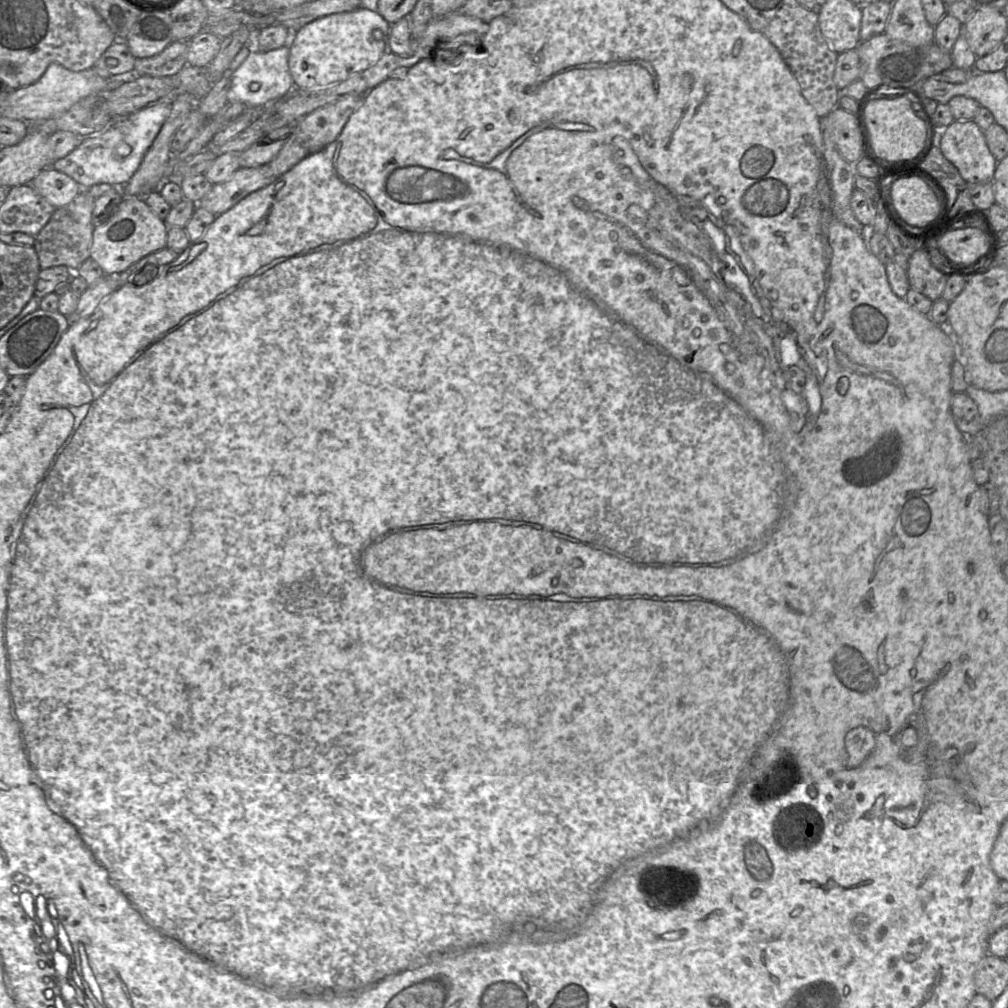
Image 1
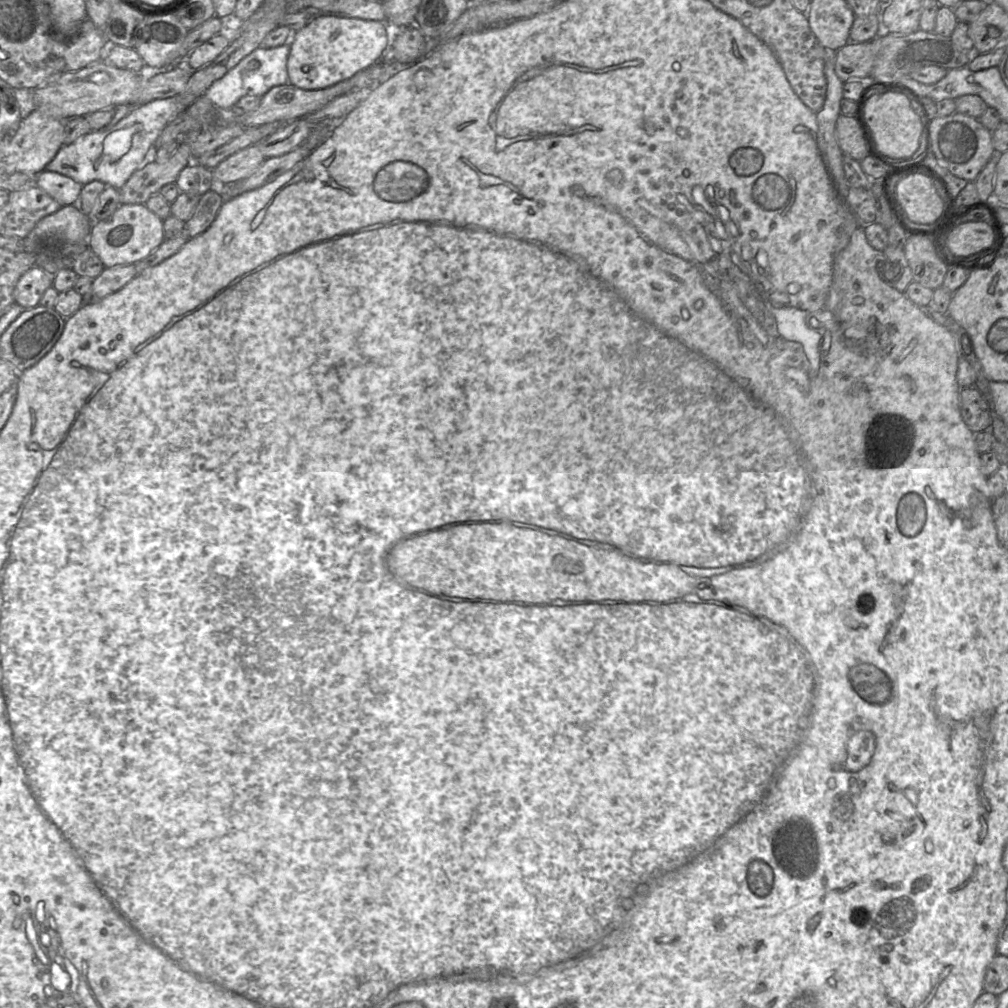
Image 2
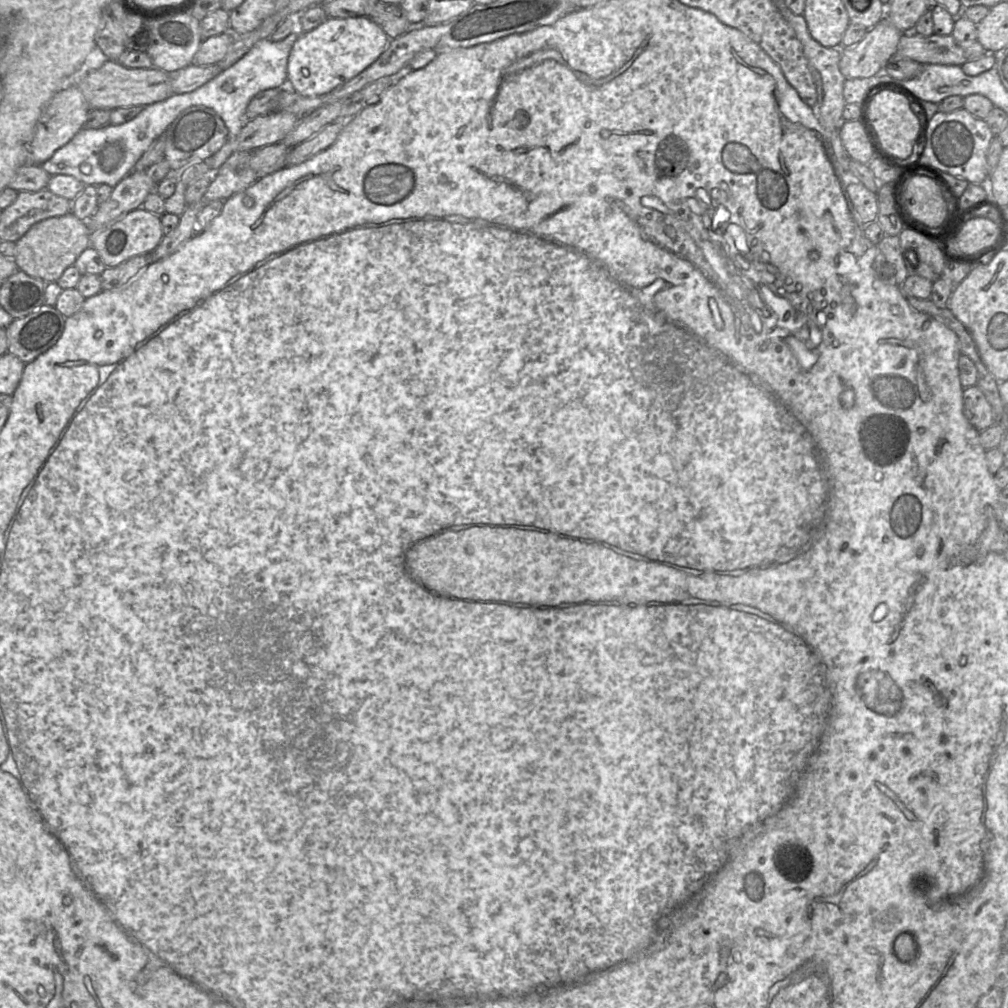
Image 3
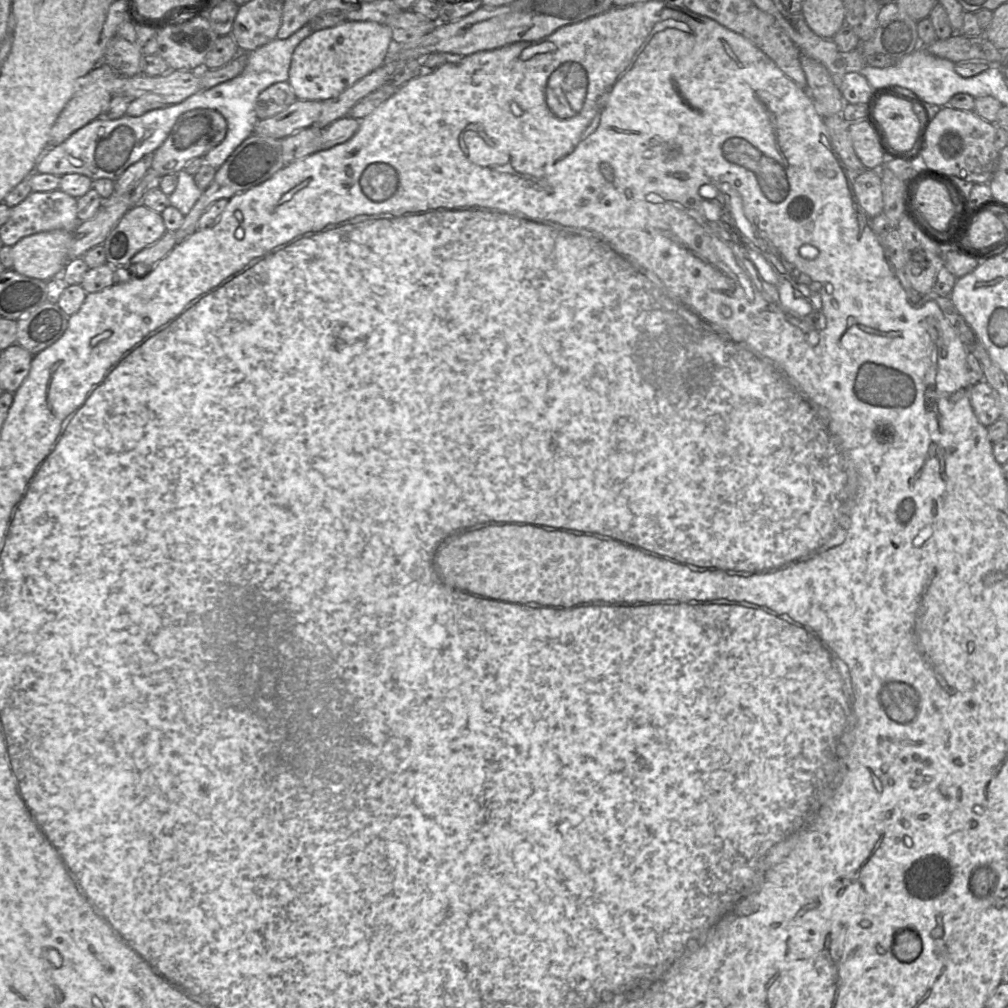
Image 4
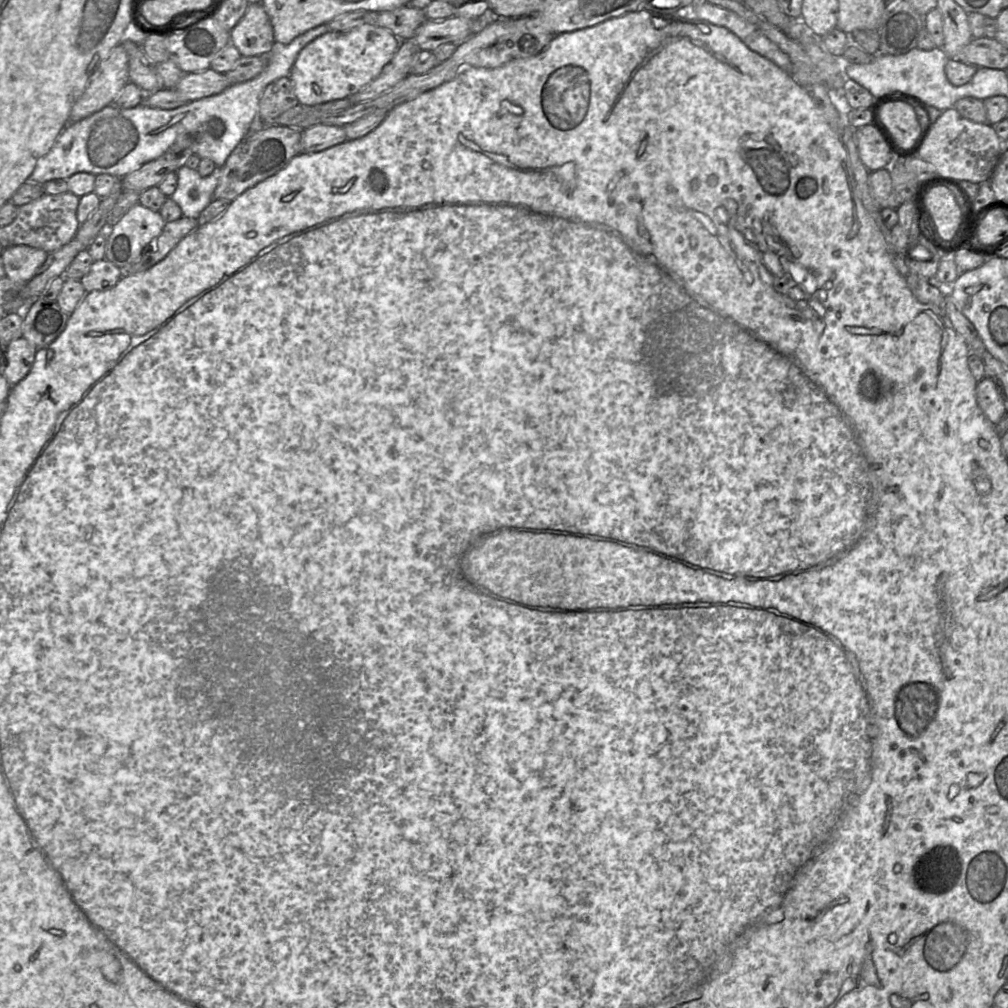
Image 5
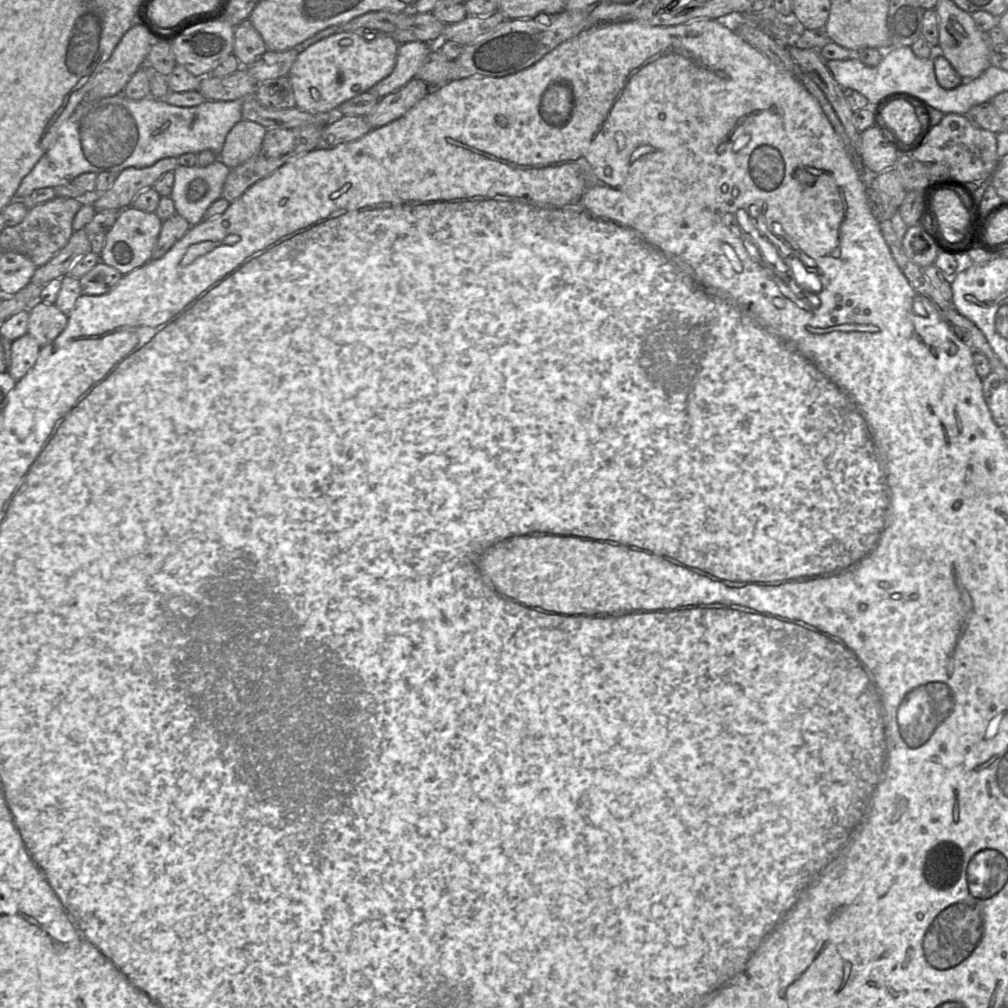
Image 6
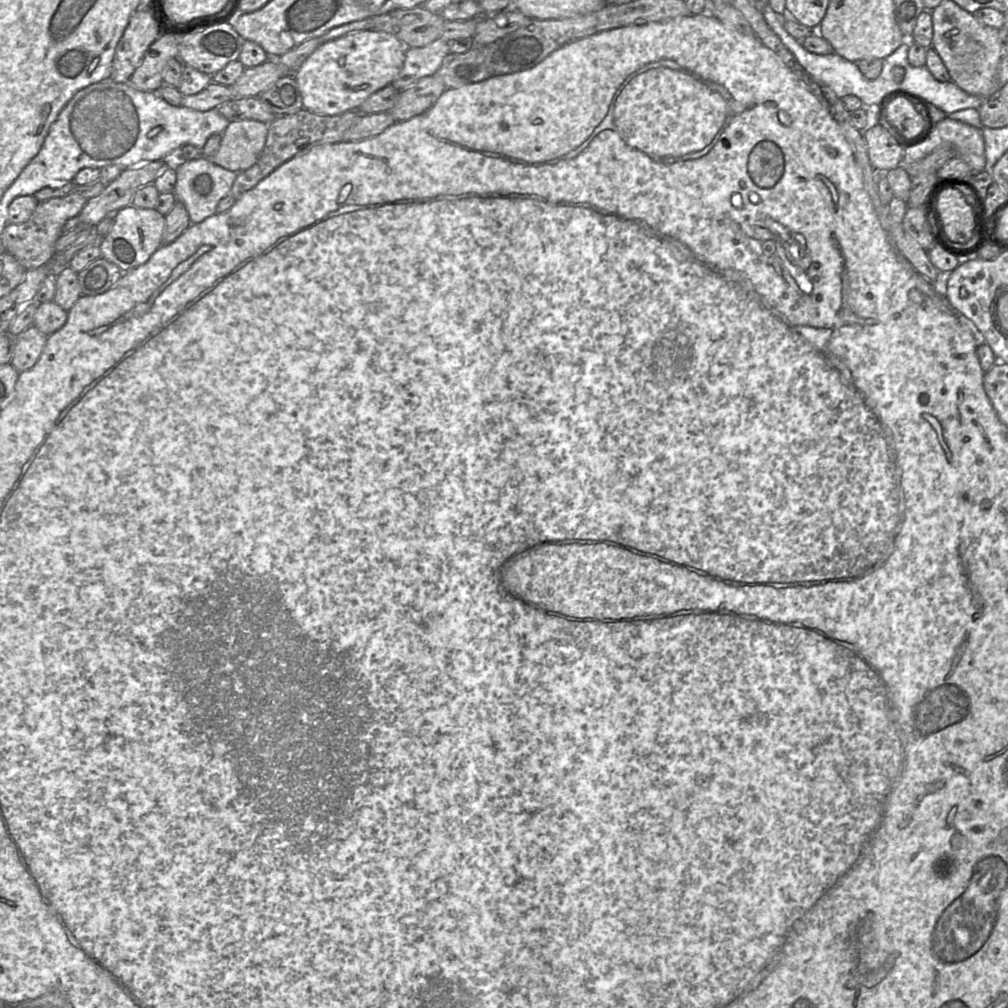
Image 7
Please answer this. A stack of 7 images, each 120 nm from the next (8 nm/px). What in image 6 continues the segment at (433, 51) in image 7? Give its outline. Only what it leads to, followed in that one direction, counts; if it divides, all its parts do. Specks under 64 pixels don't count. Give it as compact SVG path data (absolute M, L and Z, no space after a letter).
M421 41L400 44L392 73L374 85L368 92L381 99L408 84L416 77L420 66L435 45L437 44Z

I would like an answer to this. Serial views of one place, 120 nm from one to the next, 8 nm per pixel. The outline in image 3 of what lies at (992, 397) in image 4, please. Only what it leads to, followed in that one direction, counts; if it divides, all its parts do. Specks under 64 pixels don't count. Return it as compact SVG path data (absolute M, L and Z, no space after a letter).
M977 385L963 389L963 413L979 432L995 423L993 409Z

